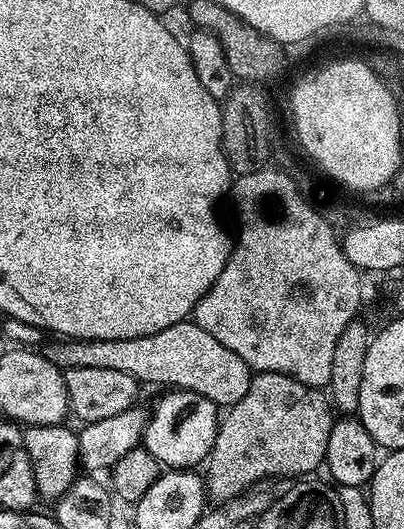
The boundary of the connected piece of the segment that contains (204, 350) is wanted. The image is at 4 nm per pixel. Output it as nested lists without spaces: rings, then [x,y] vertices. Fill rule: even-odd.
[[[192,320],[171,324],[171,328],[163,328],[163,332],[151,336],[127,340],[53,340],[43,353],[62,372],[71,368],[112,368],[114,372],[127,372],[141,384],[150,382],[153,386],[165,386],[161,388],[190,390],[207,396],[219,408],[243,400],[254,376],[254,371],[231,348],[219,344],[211,332],[203,332]]]

